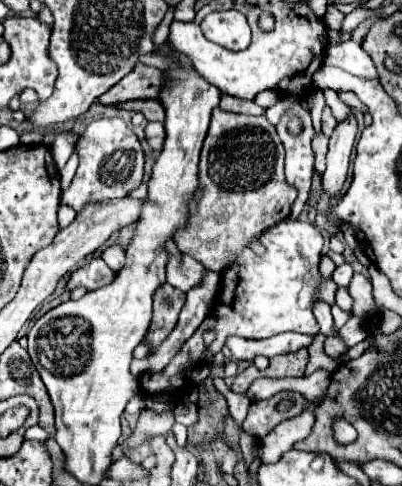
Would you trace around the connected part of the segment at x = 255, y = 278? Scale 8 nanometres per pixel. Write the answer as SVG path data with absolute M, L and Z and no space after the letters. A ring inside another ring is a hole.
M287 218L277 226L265 230L261 234L261 244L265 246L265 254L257 256L251 248L245 248L237 256L237 260L223 272L221 276L223 290L217 300L213 316L205 318L205 322L195 330L189 342L185 342L185 346L167 364L167 368L161 374L147 372L141 376L141 386L147 392L147 396L155 396L163 392L181 396L181 390L175 390L169 384L169 378L175 374L183 376L189 358L201 362L201 354L205 350L205 342L203 342L205 330L215 332L215 340L209 346L213 354L221 352L225 338L233 334L251 338L251 340L271 338L287 330L301 332L301 334L319 334L319 324L313 316L313 304L317 300L323 300L329 306L333 306L335 292L337 292L337 284L331 278L323 278L319 274L319 258L321 258L321 246L323 246L323 236L319 228L309 222Z

